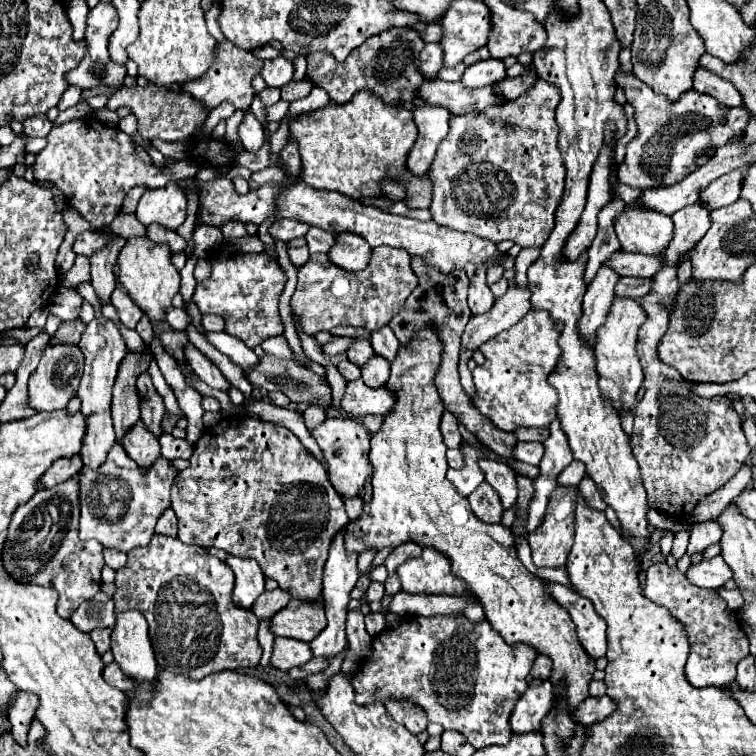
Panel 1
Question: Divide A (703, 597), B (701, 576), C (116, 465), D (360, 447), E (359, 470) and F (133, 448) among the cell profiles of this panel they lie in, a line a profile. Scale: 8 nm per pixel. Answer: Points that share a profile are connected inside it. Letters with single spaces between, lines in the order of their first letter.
A
B
C
D E
F

